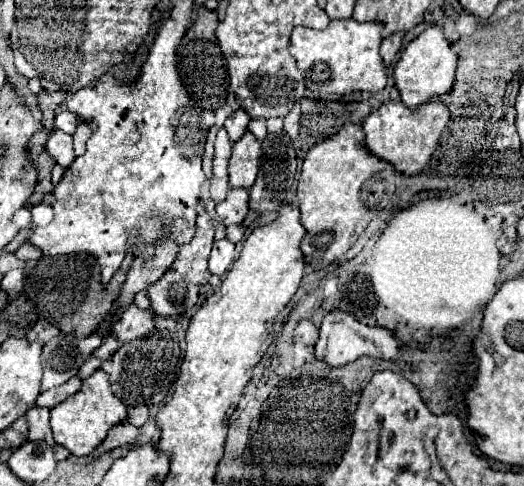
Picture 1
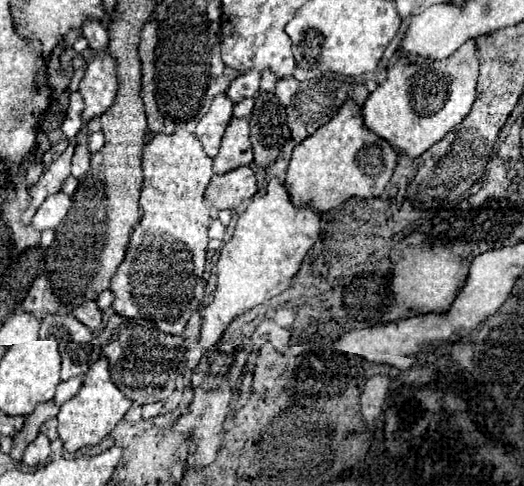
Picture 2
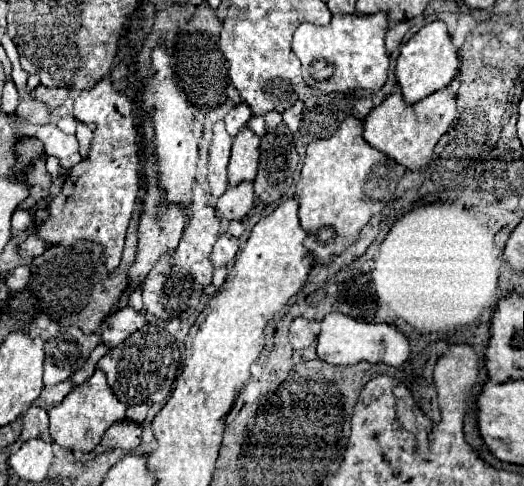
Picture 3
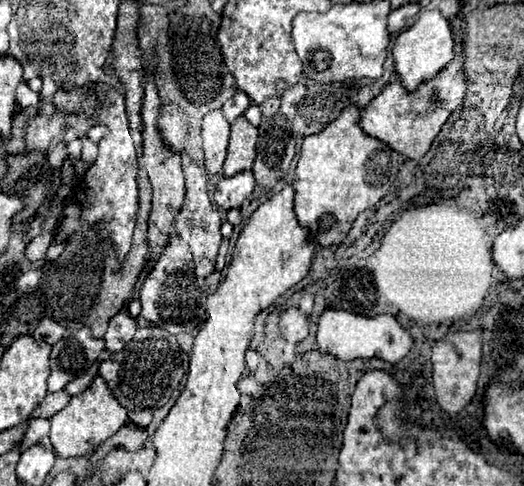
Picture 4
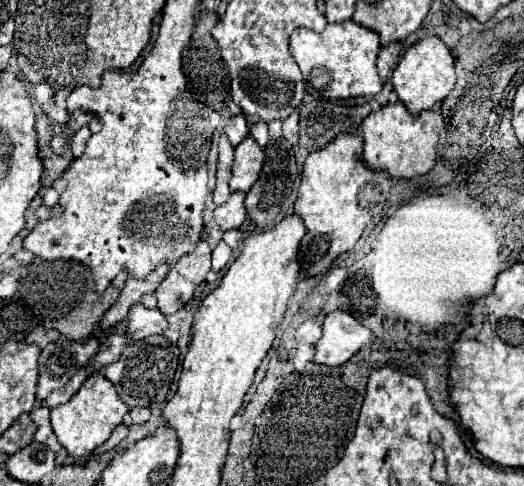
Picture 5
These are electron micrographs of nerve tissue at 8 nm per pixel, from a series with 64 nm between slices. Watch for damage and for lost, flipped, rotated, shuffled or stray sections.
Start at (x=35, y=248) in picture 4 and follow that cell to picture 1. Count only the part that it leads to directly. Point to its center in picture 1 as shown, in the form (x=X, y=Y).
(x=26, y=253)

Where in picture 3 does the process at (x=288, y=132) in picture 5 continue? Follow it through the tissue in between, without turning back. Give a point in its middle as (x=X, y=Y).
(x=292, y=117)

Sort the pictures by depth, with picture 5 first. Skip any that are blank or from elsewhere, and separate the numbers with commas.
5, 1, 3, 4, 2

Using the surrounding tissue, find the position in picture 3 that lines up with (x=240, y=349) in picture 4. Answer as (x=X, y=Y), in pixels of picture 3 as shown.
(x=243, y=356)

